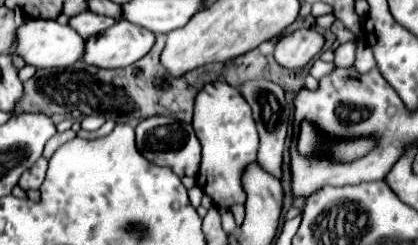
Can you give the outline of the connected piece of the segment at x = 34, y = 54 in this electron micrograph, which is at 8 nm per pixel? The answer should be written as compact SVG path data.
M30 19L22 27L18 27L16 41L18 41L18 55L22 55L26 63L38 69L70 67L82 59L86 47L86 41L70 25L60 25L58 21L42 21L42 19Z

